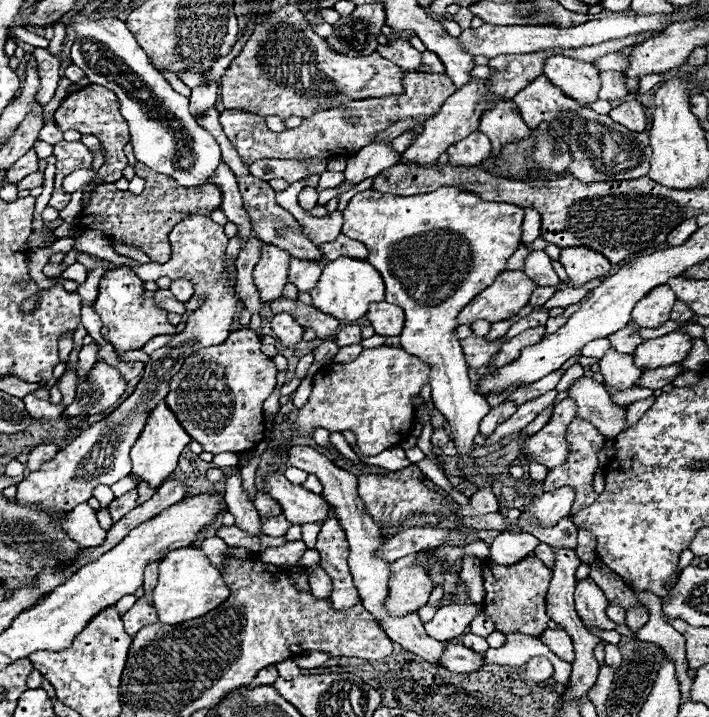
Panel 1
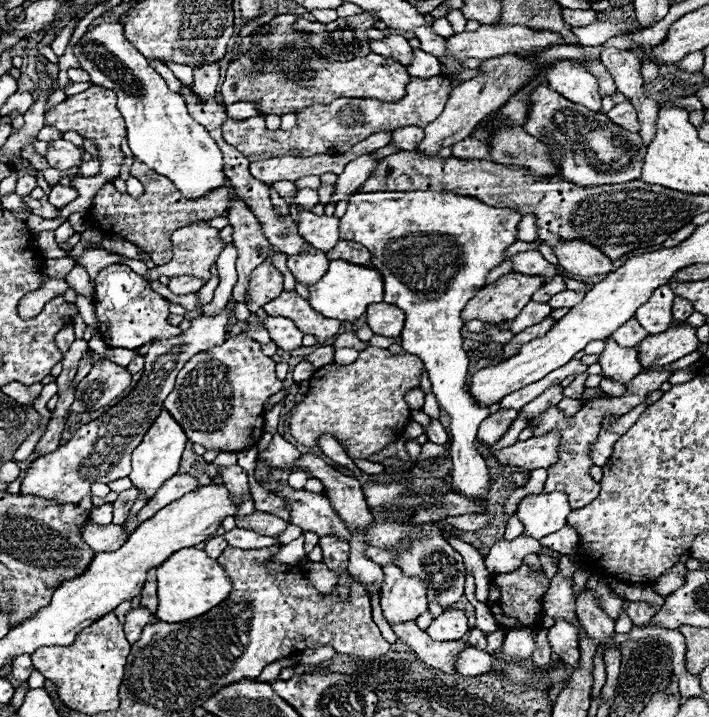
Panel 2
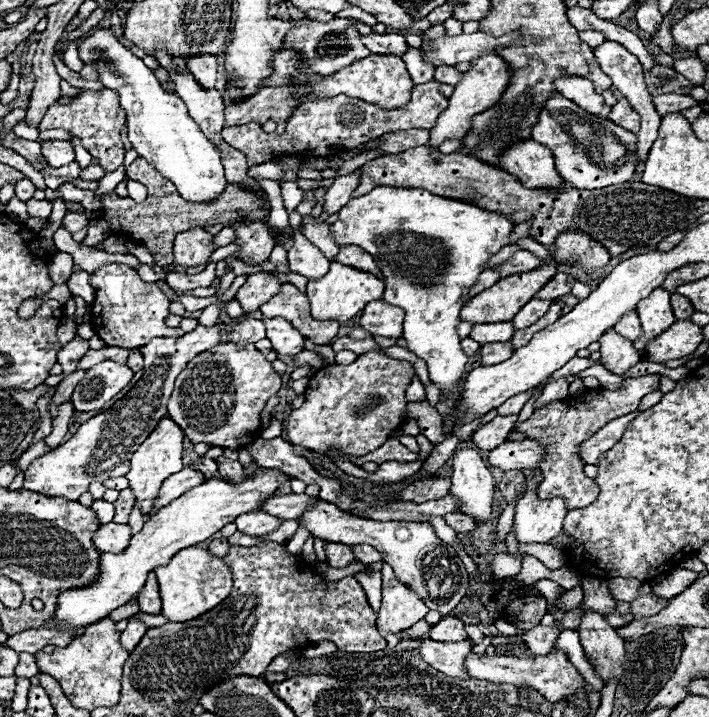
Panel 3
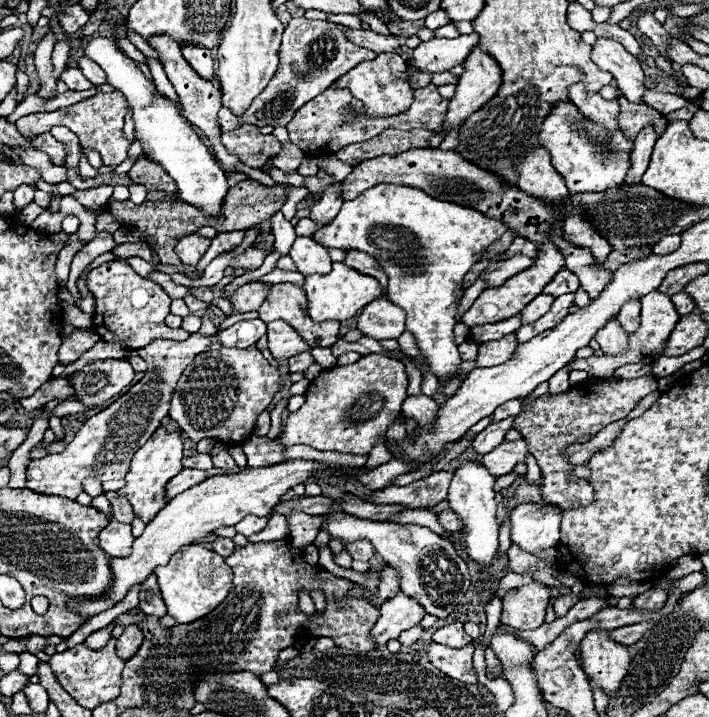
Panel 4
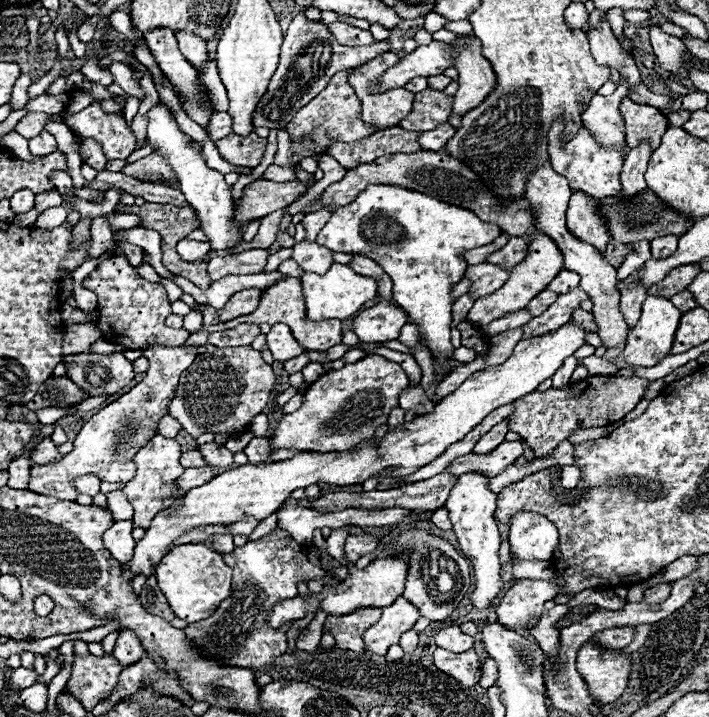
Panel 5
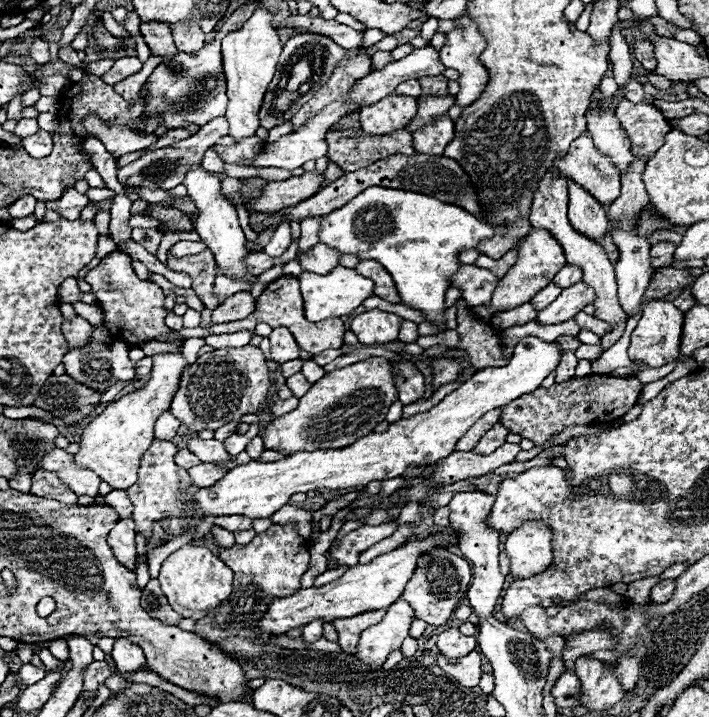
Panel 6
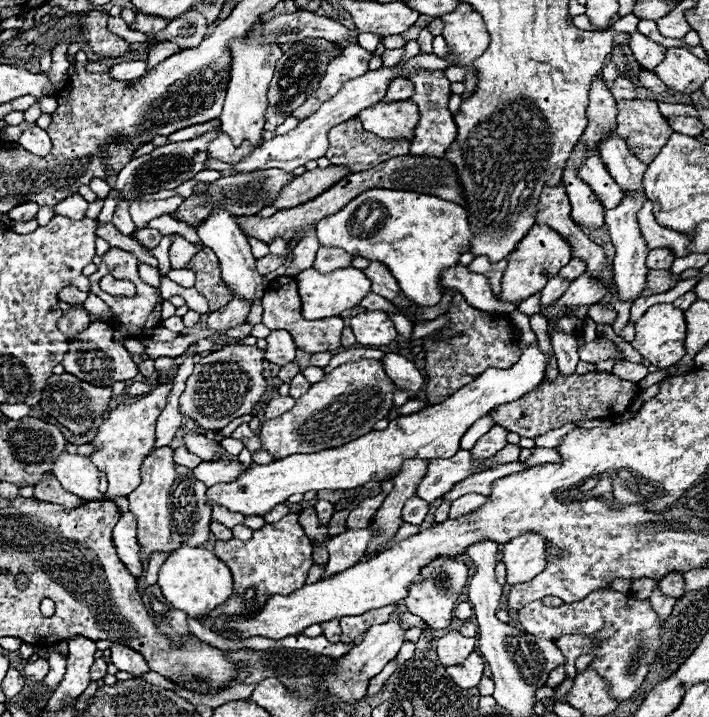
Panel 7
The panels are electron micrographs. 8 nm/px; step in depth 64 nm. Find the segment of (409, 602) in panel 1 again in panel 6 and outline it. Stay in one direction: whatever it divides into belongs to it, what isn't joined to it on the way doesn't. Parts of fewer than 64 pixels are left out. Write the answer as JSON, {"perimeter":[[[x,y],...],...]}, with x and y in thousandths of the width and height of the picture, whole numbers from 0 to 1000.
{"perimeter":[[[570,837],[556,840],[536,870],[522,873],[511,881],[499,915],[511,926],[519,926],[522,934],[536,934],[547,912],[564,907],[567,893],[575,887],[581,862],[581,848]]]}

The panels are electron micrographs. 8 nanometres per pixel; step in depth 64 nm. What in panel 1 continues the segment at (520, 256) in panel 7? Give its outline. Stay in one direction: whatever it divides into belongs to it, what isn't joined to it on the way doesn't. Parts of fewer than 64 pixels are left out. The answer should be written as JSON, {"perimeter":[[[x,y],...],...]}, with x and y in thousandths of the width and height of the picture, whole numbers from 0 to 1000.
{"perimeter":[[[711,379],[694,399],[680,404],[649,438],[649,452],[666,452],[669,446],[705,449],[728,441],[748,418],[750,407],[759,402],[739,379]]]}

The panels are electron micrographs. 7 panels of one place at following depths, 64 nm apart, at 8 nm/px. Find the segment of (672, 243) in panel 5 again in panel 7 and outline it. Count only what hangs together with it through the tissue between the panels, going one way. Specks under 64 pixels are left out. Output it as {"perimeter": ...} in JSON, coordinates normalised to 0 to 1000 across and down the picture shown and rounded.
{"perimeter":[[[931,346],[931,349],[914,351],[911,371],[914,371],[917,377],[945,377],[948,365],[951,365],[951,354],[945,354],[945,349]]]}

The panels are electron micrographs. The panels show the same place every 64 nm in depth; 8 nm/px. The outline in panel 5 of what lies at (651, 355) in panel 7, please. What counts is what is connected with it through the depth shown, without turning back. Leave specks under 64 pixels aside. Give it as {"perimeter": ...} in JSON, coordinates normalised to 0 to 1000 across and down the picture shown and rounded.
{"perimeter":[[[914,413],[908,418],[906,427],[906,441],[900,446],[900,452],[889,460],[886,466],[886,480],[883,488],[877,494],[877,499],[889,508],[900,508],[900,510],[925,510],[934,499],[945,497],[945,488],[951,483],[951,469],[959,452],[959,432],[953,432],[953,427],[948,427],[948,421],[942,416],[934,413]]]}

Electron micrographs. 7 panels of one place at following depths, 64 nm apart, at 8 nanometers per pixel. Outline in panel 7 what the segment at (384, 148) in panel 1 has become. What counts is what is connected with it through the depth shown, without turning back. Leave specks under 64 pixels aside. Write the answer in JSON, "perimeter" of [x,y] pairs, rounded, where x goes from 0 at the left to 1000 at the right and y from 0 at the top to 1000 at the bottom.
{"perimeter":[[[434,321],[434,324],[429,326],[429,332],[426,332],[426,335],[415,343],[415,349],[412,349],[412,365],[409,365],[409,371],[403,374],[403,385],[415,388],[415,385],[420,385],[426,377],[437,374],[440,365],[443,365],[443,360],[446,360],[449,346],[451,346],[451,340],[446,338],[443,321]]]}

